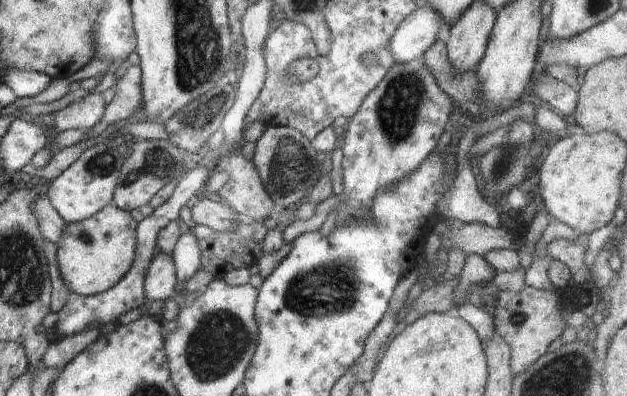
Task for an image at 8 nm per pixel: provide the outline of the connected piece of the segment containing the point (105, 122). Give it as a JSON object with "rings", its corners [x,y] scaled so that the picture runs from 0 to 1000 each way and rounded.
{"rings":[[[211,164],[179,217],[183,240],[175,263],[169,265],[164,298],[158,313],[139,328],[134,356],[150,351],[161,341],[177,313],[196,313],[209,306],[215,278],[225,265],[225,174]]]}

